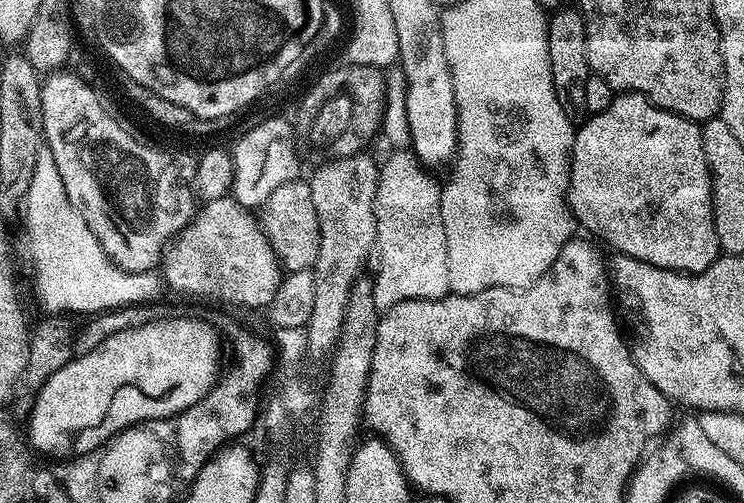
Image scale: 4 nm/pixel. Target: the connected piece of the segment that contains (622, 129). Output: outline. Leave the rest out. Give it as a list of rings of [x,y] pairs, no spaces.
[[[625,92],[613,95],[610,106],[606,110],[591,113],[584,125],[576,128],[576,137],[572,143],[572,169],[568,179],[568,208],[572,217],[581,229],[593,232],[600,240],[605,240],[621,256],[638,258],[642,262],[650,262],[650,266],[658,266],[666,270],[674,270],[691,274],[706,270],[721,255],[720,239],[714,226],[712,213],[712,172],[706,162],[706,154],[702,150],[701,125],[694,120],[688,120],[673,112],[668,112],[656,104],[651,104],[645,96],[638,92]]]

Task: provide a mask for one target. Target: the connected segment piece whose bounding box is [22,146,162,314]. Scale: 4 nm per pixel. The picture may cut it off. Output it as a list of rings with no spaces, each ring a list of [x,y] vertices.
[[[48,147],[41,148],[37,156],[34,176],[30,181],[28,193],[24,198],[30,198],[30,214],[22,225],[28,234],[28,248],[31,258],[38,266],[34,272],[36,288],[40,291],[40,304],[48,314],[73,314],[72,312],[88,312],[84,314],[99,314],[118,308],[127,308],[144,304],[147,300],[156,300],[160,296],[162,280],[159,275],[152,276],[151,271],[128,272],[119,268],[115,262],[102,250],[98,238],[94,238],[94,230],[86,226],[80,211],[70,202],[66,194],[66,186],[62,186],[62,174],[58,174],[58,166],[54,166],[54,154],[50,154]]]

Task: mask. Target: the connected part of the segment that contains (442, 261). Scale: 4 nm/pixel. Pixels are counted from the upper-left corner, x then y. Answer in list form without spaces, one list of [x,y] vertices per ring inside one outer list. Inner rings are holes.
[[[407,147],[389,151],[384,164],[379,165],[380,173],[374,198],[376,219],[375,255],[380,255],[376,264],[376,276],[372,280],[372,293],[376,307],[381,310],[393,308],[398,302],[407,300],[441,300],[450,292],[450,266],[446,266],[446,226],[442,226],[440,205],[441,185],[436,184],[432,175],[417,159],[415,152]]]

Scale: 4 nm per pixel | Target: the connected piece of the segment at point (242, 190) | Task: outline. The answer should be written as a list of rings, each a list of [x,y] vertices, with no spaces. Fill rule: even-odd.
[[[283,115],[272,116],[261,124],[253,126],[249,132],[244,132],[237,142],[232,154],[232,188],[231,195],[249,210],[259,209],[261,204],[282,186],[282,182],[297,179],[300,160],[296,157],[296,144],[290,122]]]

